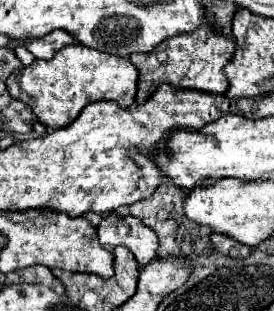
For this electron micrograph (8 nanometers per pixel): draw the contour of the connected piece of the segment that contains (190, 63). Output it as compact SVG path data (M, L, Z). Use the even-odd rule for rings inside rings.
M206 19L196 31L180 33L172 39L164 39L150 53L132 53L128 57L128 61L138 69L136 103L144 103L162 83L168 83L168 85L174 85L180 89L226 93L228 81L226 81L222 69L228 63L228 59L232 57L234 47L236 47L234 37L218 33L216 27L212 27L212 23Z

